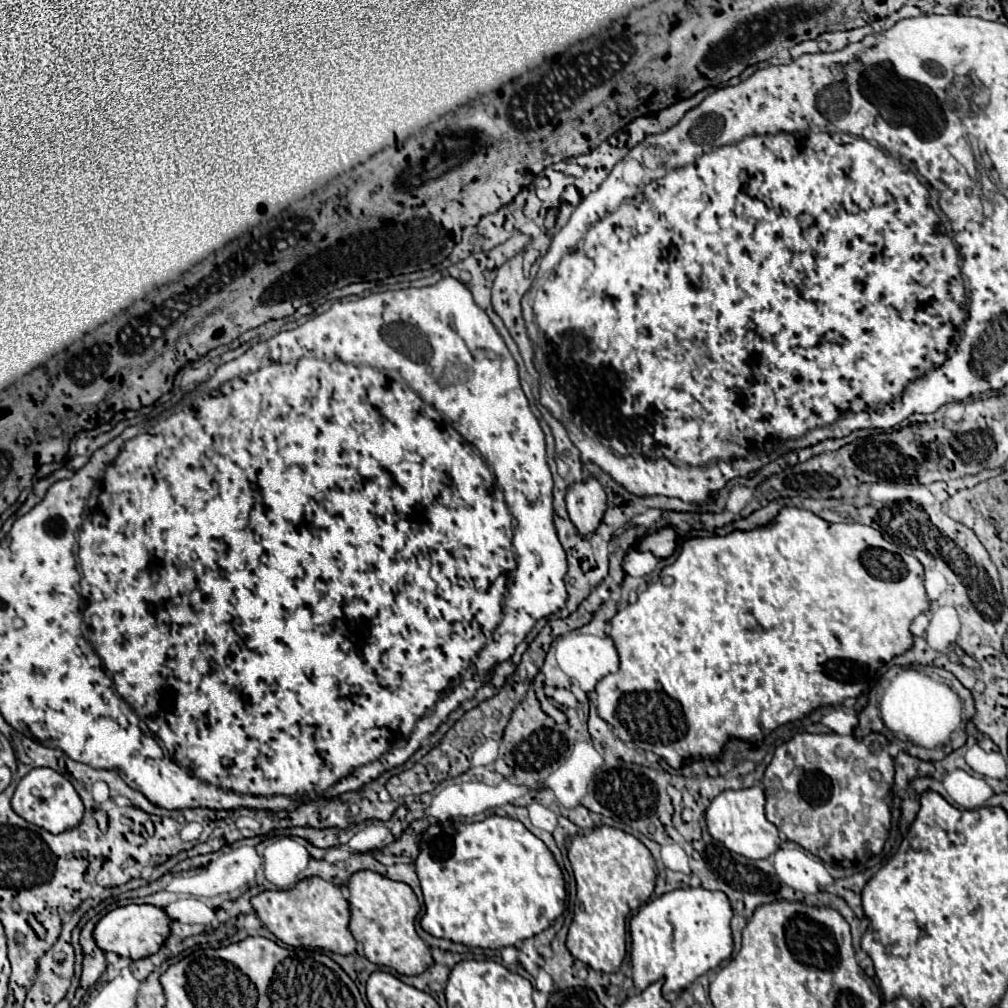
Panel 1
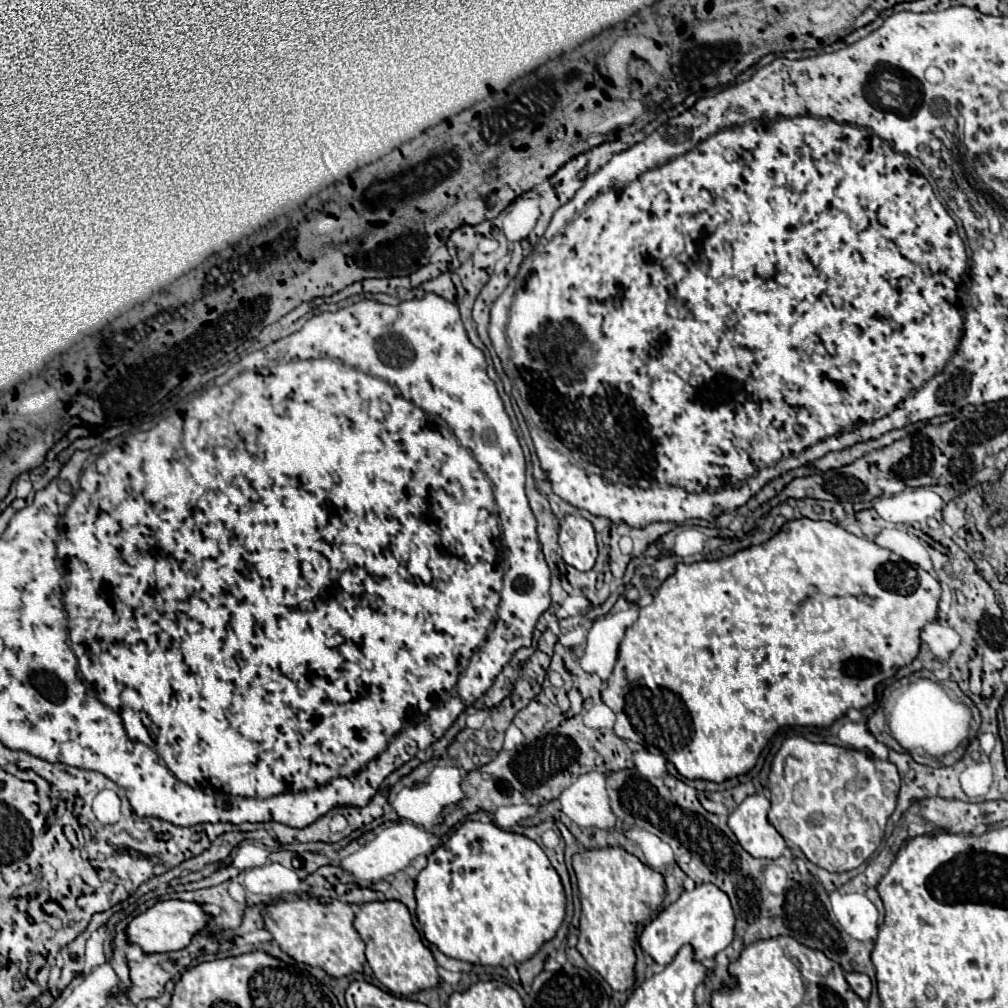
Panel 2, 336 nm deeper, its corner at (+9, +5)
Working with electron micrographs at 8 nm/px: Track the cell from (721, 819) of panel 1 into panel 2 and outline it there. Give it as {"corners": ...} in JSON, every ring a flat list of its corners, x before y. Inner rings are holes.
{"corners":[[762,793,750,795,738,805,734,813,730,813,728,825,734,831,738,843,752,857,778,859,786,849,786,841,770,825,768,809,770,801]]}

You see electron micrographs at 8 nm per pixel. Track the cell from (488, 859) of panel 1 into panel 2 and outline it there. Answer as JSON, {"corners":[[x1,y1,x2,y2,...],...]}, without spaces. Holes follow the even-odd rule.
{"corners":[[480,821,462,823,442,847,428,855,428,865,416,879,416,901,416,915,424,937,446,957,472,965,508,967,528,961,546,941,554,939,566,915,566,897,560,877,542,847,524,835]]}

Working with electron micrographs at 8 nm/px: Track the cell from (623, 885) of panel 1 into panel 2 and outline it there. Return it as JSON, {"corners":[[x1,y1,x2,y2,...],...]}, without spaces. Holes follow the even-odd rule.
{"corners":[[620,847,586,849,572,857,572,865,582,899,578,951,614,991,626,991,636,983,636,927,654,915,652,909,662,905,664,877]]}

